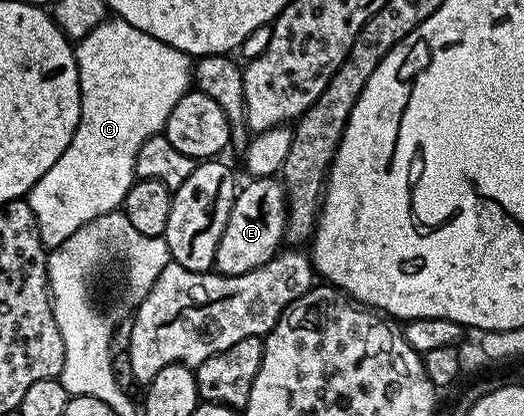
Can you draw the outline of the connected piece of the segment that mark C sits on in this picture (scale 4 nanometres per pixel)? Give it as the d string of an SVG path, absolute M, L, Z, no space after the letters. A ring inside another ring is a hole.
M117 17L106 18L96 29L77 40L73 52L80 81L80 121L68 149L64 149L56 165L36 181L28 196L42 244L47 249L68 241L68 237L72 237L76 229L88 225L88 221L121 208L128 189L136 182L134 166L140 145L165 128L168 113L176 109L176 101L192 87L191 56Z

